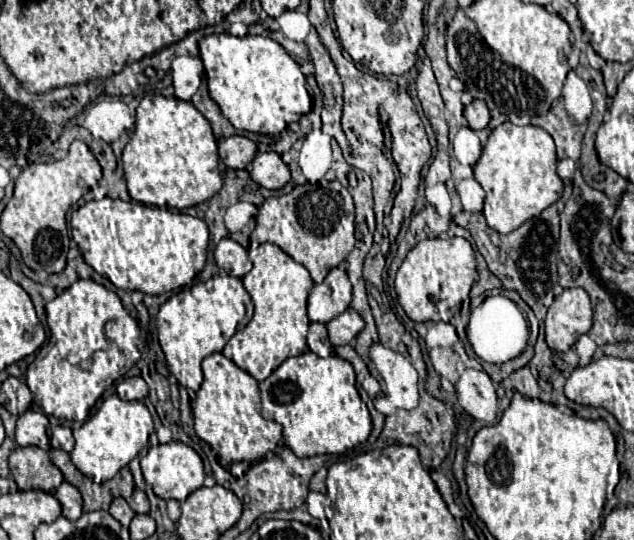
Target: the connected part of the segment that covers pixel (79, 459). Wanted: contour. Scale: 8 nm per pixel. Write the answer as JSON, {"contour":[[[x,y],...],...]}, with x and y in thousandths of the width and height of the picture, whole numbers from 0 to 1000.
{"contour":[[[175,730],[140,778],[115,796],[121,819],[112,837],[112,852],[150,896],[169,893],[197,867],[226,826],[232,826],[235,800],[241,800],[241,774],[232,752],[226,744],[191,741],[185,730]]]}

